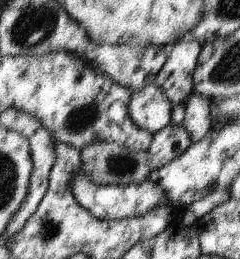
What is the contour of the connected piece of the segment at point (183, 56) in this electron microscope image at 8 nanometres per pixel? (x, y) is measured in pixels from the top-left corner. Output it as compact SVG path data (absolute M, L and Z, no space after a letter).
M186 34L169 46L168 61L157 74L154 86L157 86L171 104L183 104L193 92L193 74L202 46Z

